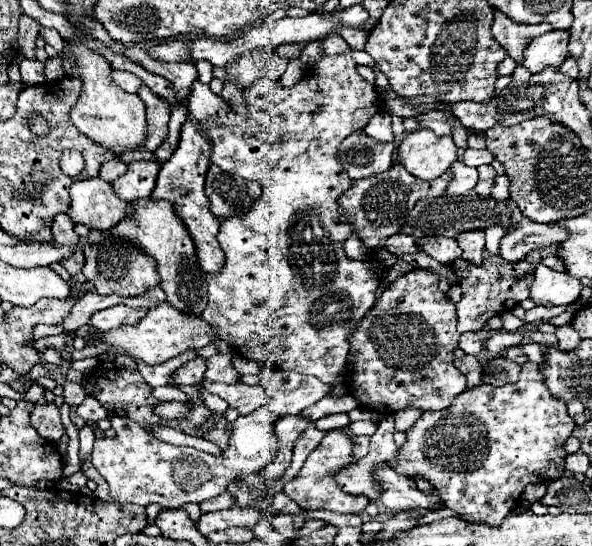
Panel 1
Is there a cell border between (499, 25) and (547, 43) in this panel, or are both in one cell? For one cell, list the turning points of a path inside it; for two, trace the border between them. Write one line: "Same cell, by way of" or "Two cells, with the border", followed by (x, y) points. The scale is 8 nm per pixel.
Two cells, with the border (521, 65), (521, 57), (523, 57), (525, 45), (533, 37), (541, 36), (553, 29)

